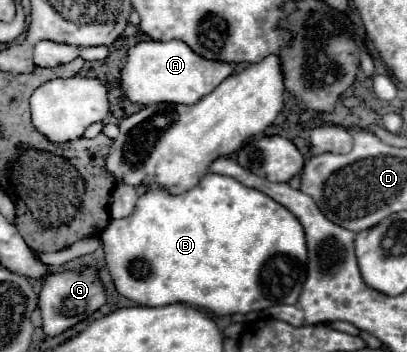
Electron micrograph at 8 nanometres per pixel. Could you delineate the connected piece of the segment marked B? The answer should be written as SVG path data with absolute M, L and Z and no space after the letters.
M205 174L197 186L193 186L191 190L183 192L183 194L171 194L165 188L153 188L147 190L143 196L139 196L135 210L131 212L131 216L121 218L121 220L109 220L107 228L101 232L101 240L103 240L103 248L105 248L105 260L107 260L107 268L109 274L115 282L115 288L121 296L129 298L131 302L139 304L139 306L167 306L167 304L175 304L175 302L183 302L183 304L191 304L195 308L207 310L211 314L245 314L251 310L265 310L269 306L275 304L283 304L287 302L287 286L289 286L289 304L297 302L299 298L299 290L307 278L307 246L305 246L305 234L303 234L303 226L299 226L299 220L285 208L279 206L279 202L275 202L273 198L269 198L267 194L255 190L255 188L247 188L241 182L227 178L227 176L219 176L219 174Z

